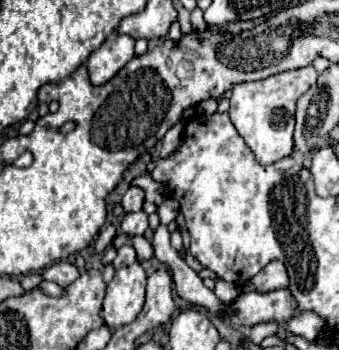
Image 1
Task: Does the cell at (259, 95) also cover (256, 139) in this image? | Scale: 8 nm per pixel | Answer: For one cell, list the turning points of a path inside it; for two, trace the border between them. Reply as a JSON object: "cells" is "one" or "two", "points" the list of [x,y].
{"cells":"one","points":[[259,117]]}

